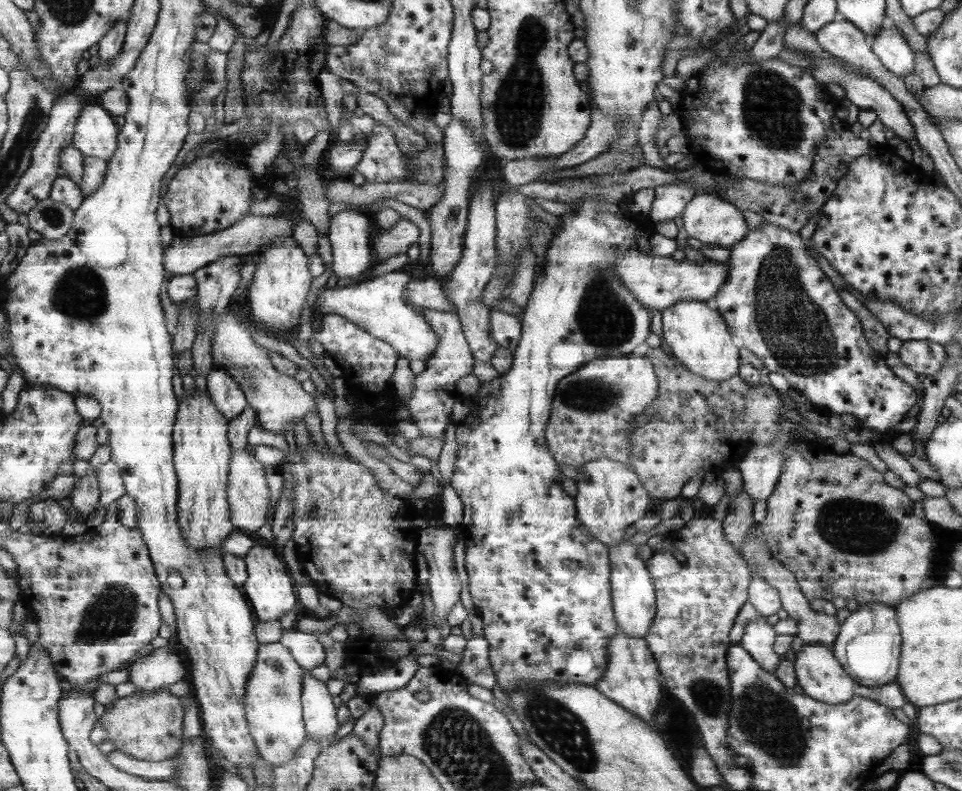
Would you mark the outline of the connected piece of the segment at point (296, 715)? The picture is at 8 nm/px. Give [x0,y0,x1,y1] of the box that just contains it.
[245,642,308,767]

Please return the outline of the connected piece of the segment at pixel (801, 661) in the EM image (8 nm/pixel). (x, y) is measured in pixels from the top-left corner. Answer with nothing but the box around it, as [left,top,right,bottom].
[794,643,855,705]

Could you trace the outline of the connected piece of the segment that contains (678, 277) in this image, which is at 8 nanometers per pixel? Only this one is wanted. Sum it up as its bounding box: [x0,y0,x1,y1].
[615,244,727,313]

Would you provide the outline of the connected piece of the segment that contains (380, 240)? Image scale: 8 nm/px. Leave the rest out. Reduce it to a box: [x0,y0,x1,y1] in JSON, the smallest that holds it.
[372,220,421,264]

